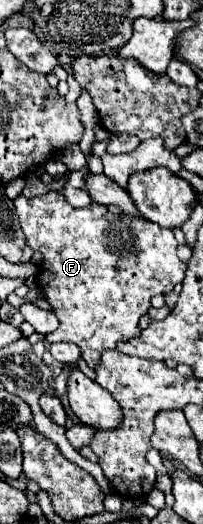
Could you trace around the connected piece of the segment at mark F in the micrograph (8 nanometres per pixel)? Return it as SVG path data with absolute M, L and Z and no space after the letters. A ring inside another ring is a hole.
M50 191L42 197L24 197L18 195L16 211L20 219L20 227L26 235L26 245L34 251L42 253L40 273L38 273L38 289L42 291L44 299L50 303L52 311L60 319L60 327L46 335L50 343L66 341L76 343L82 349L82 359L88 367L96 369L102 357L102 351L116 349L120 341L130 341L140 335L138 321L150 309L150 299L154 295L166 295L184 279L186 263L182 263L176 255L178 242L170 229L158 229L158 225L142 219L142 217L126 217L122 213L112 213L106 205L92 203L82 209L74 209L66 203L60 191ZM128 223L128 235L132 237L134 249L122 247L116 251L114 235L122 231L122 225Z

